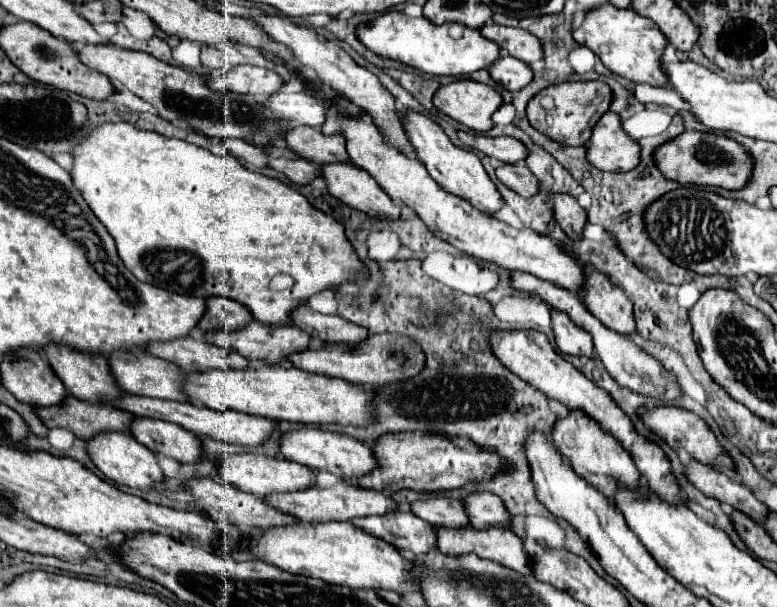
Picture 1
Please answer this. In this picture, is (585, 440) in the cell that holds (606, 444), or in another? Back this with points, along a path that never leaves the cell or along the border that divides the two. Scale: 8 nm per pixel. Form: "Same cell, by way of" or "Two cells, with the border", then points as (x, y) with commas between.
Same cell, by way of (598, 440)

